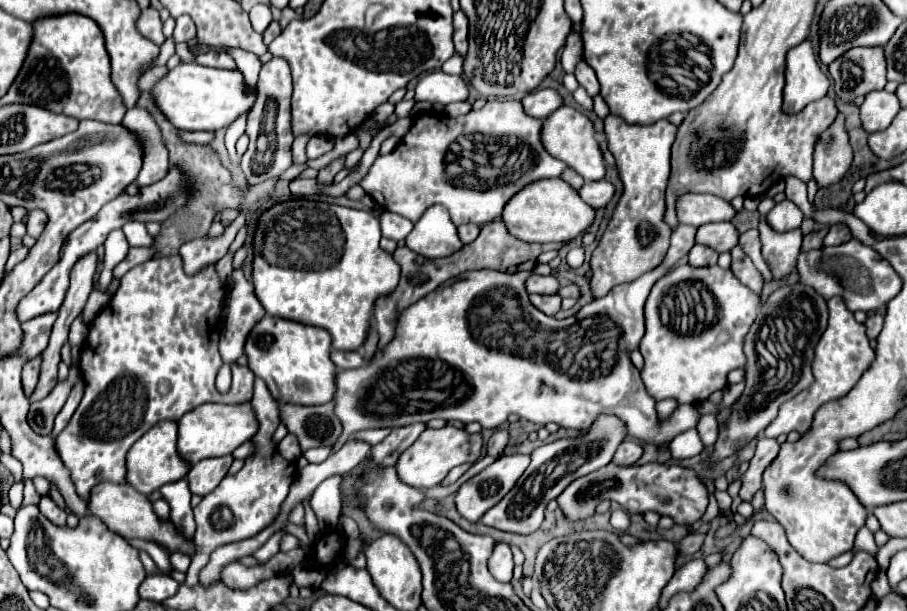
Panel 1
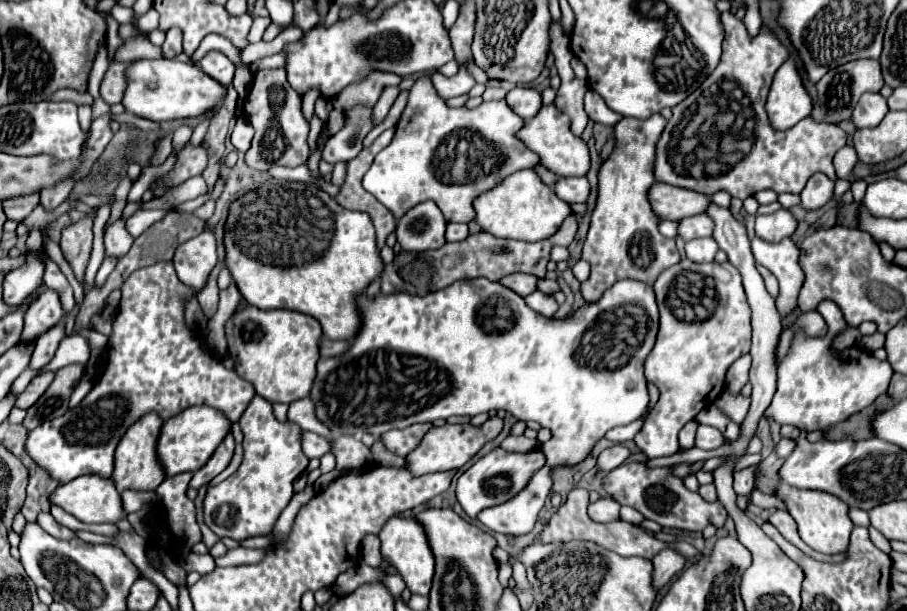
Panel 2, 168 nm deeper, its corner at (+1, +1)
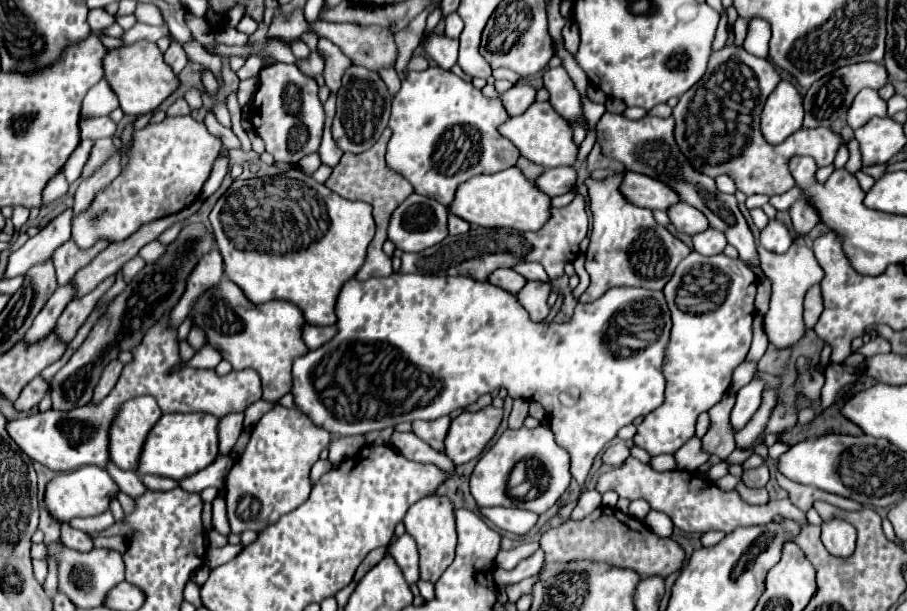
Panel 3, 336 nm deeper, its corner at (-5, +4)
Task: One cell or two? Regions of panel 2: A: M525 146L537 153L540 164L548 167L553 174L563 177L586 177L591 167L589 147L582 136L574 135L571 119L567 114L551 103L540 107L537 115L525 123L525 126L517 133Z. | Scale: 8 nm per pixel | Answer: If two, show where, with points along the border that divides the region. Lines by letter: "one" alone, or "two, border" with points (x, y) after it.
A: one

